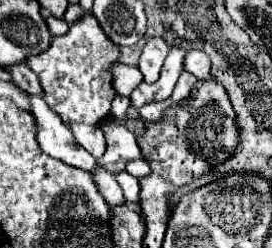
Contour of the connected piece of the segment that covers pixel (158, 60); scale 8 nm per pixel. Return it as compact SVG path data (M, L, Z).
M150 39L140 55L140 63L138 69L144 75L146 83L154 83L160 75L160 69L164 65L164 57L168 57L168 43L164 43L162 39Z

